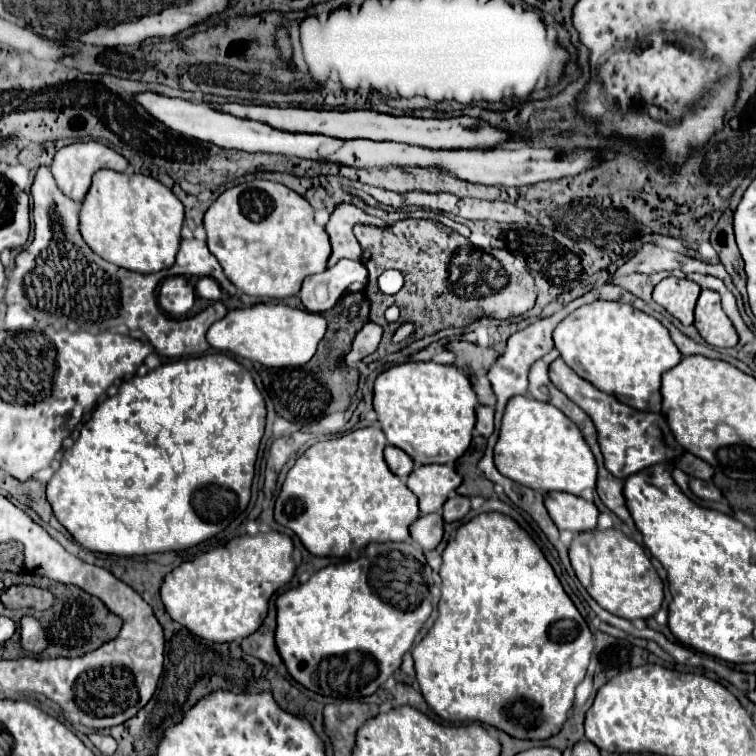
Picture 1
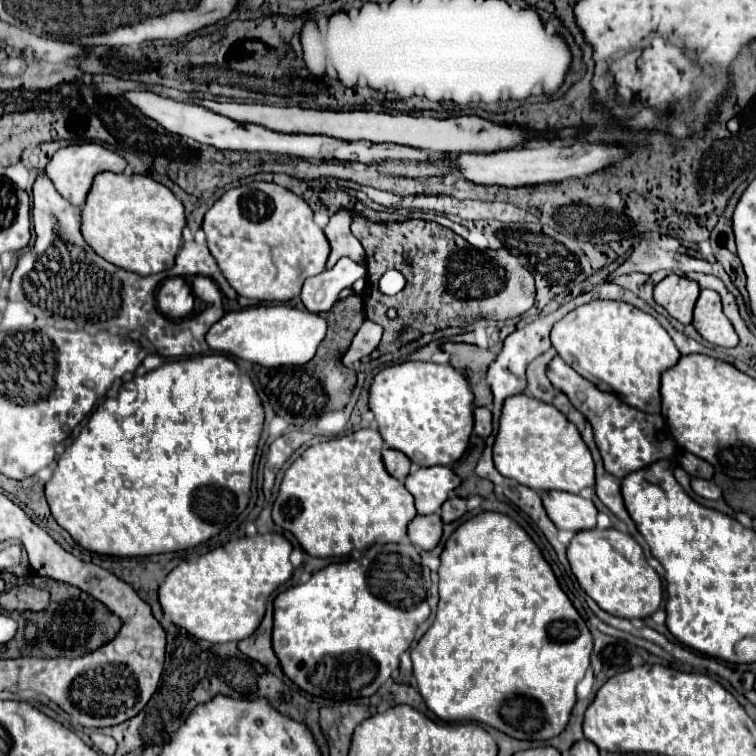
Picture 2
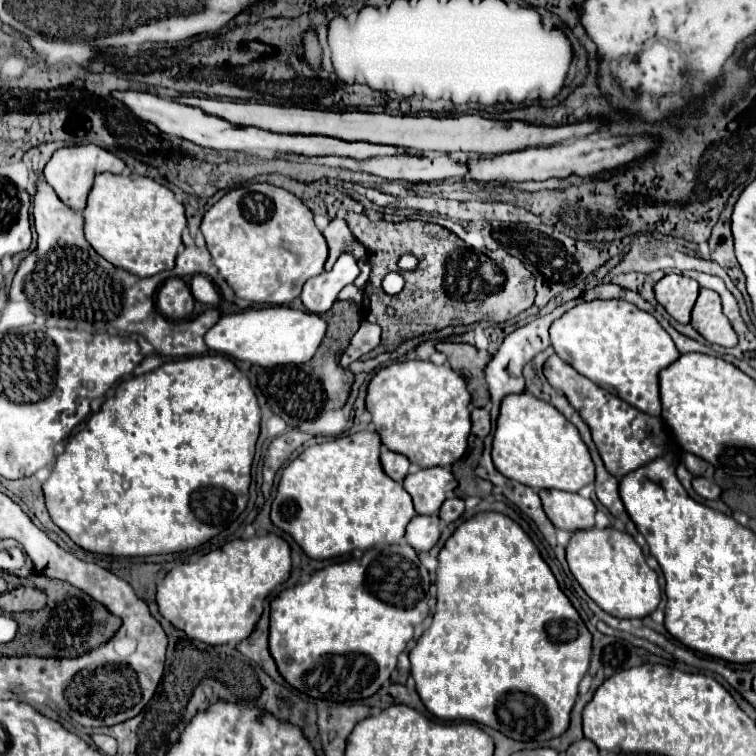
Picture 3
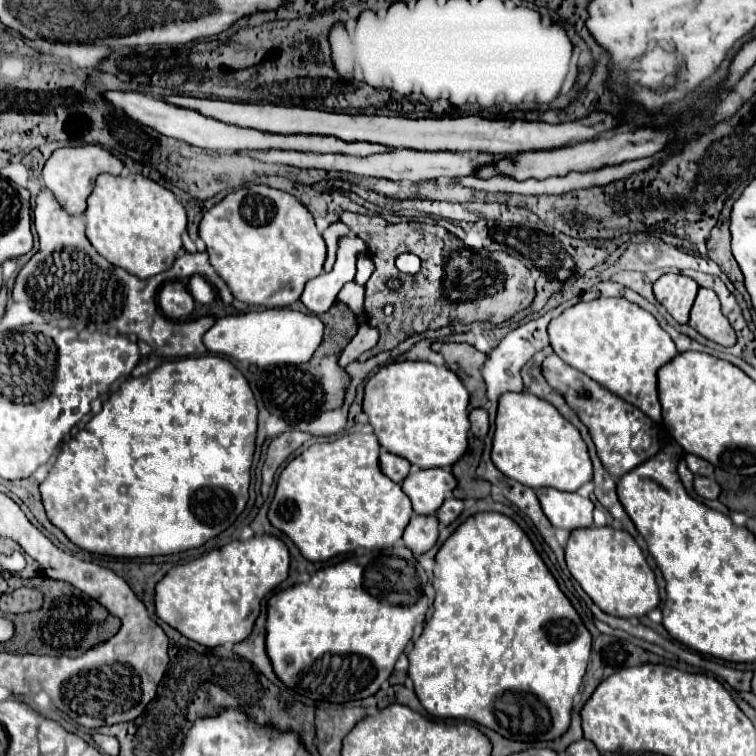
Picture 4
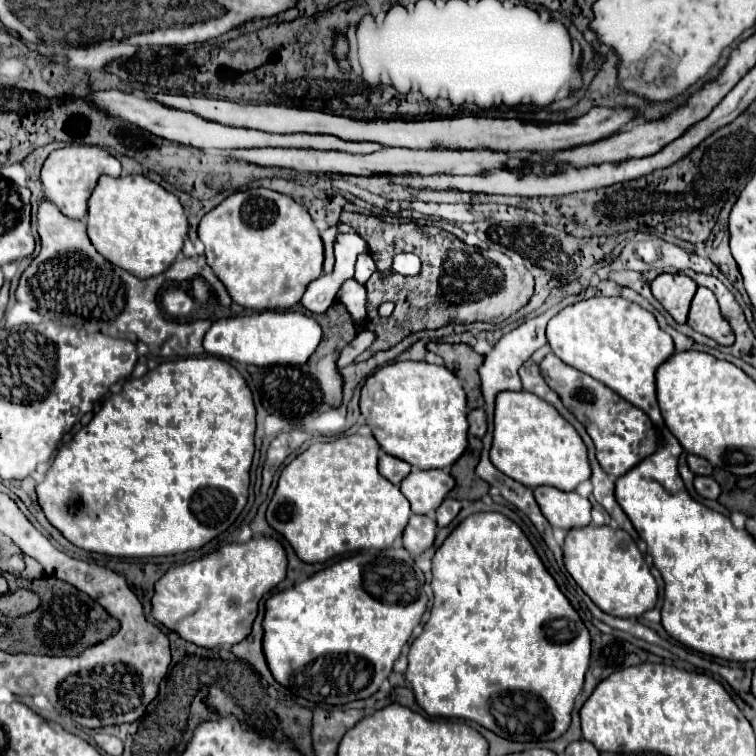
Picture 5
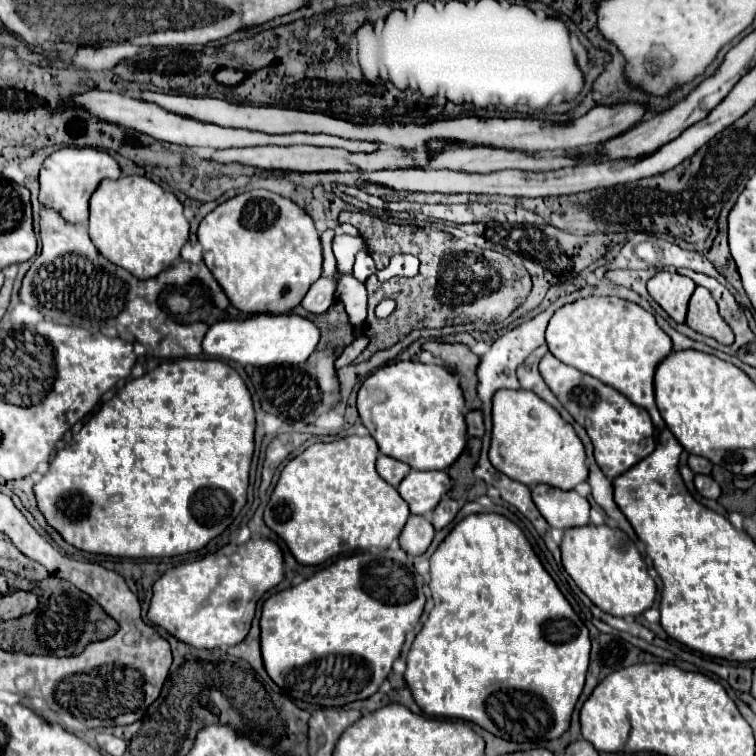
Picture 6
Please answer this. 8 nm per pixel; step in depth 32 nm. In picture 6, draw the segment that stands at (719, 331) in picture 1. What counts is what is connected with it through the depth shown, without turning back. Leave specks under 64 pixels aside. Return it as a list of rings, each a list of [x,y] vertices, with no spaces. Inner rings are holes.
[[[698,286],[696,292],[690,298],[686,324],[692,330],[696,330],[696,332],[700,332],[704,336],[710,336],[714,340],[718,340],[720,344],[732,344],[734,342],[734,334],[732,334],[730,326],[718,314],[716,300],[702,286]]]

